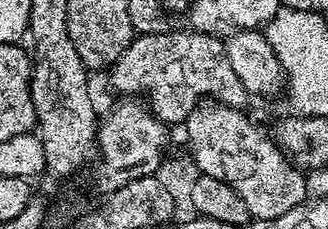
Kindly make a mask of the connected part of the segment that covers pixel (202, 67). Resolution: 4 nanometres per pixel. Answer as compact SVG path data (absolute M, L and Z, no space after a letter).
M174 28L164 34L137 35L120 60L114 62L109 74L111 84L122 96L138 96L143 90L150 97L149 109L167 124L185 123L186 117L203 100L217 100L239 108L247 105L247 90L232 70L225 41L194 30Z

